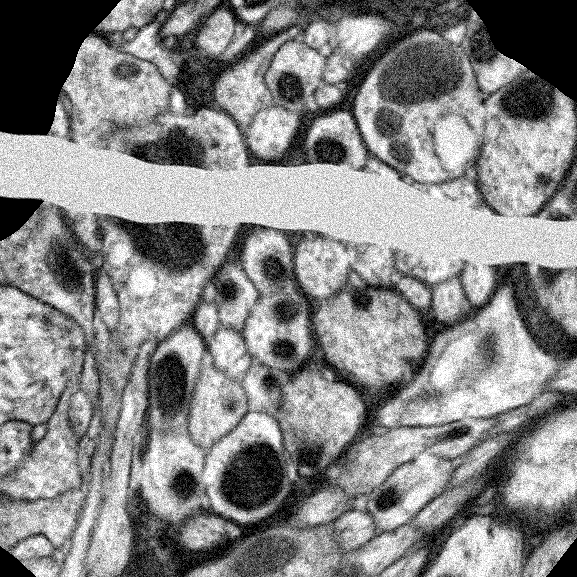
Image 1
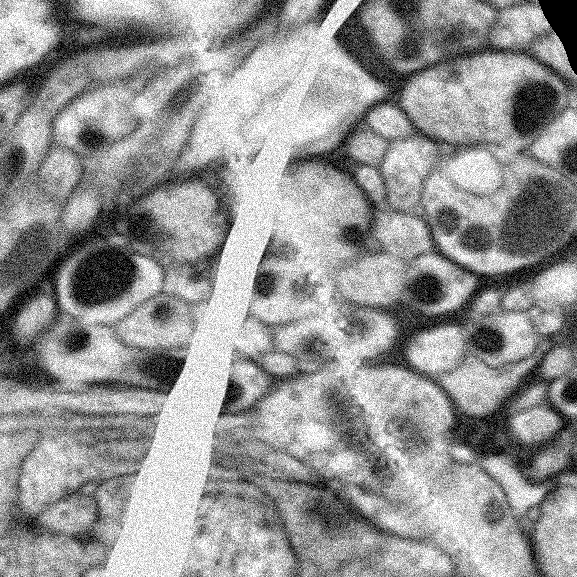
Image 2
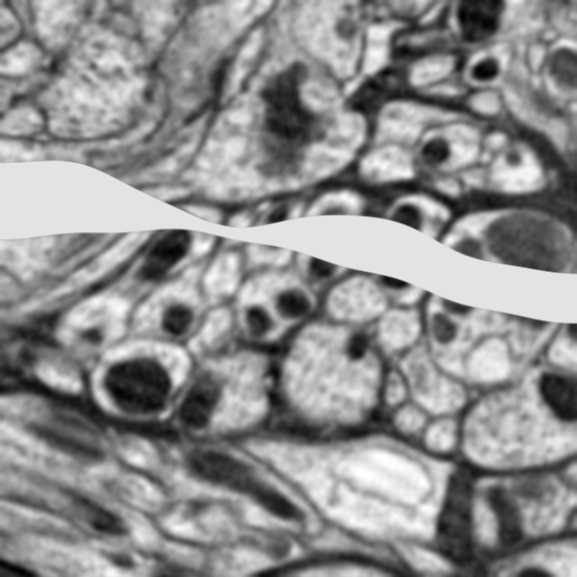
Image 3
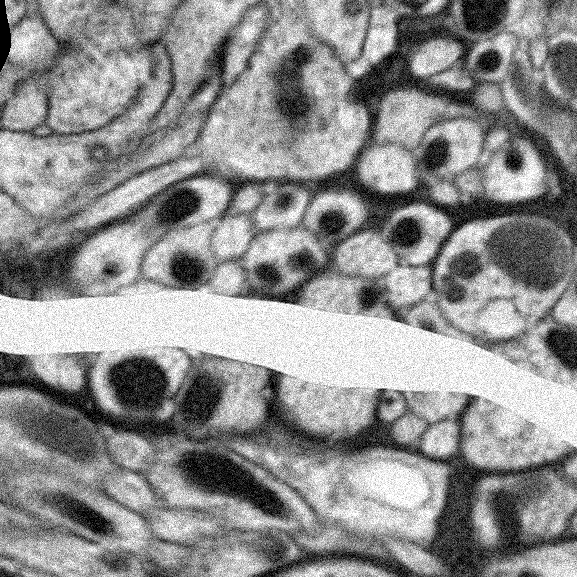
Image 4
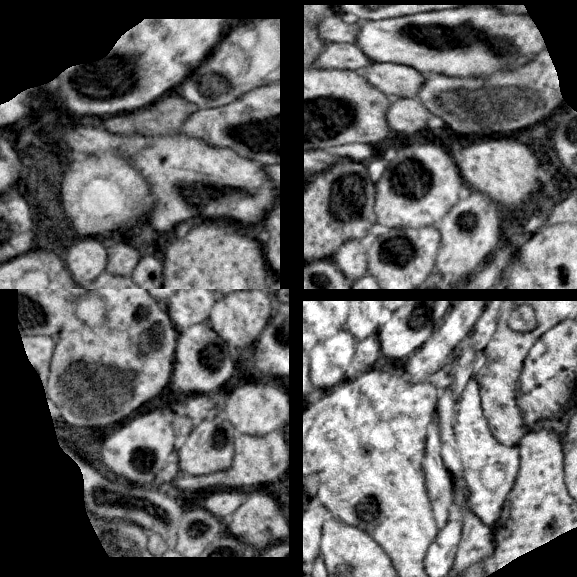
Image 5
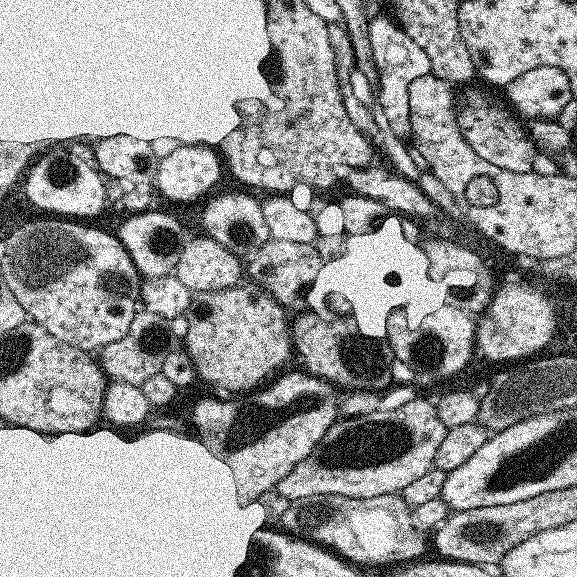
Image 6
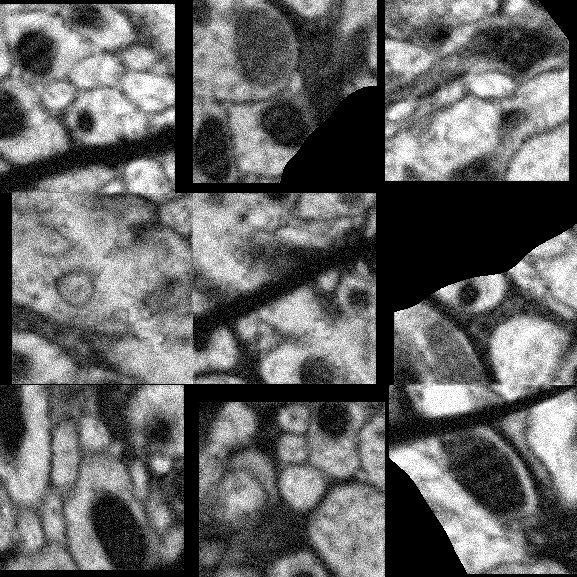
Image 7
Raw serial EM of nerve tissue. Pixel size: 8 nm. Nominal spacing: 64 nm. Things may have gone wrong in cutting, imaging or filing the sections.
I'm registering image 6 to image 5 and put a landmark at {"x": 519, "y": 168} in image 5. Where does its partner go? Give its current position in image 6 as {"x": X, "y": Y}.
{"x": 535, "y": 321}

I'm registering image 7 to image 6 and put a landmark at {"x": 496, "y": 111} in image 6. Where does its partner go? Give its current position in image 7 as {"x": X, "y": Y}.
{"x": 115, "y": 210}

